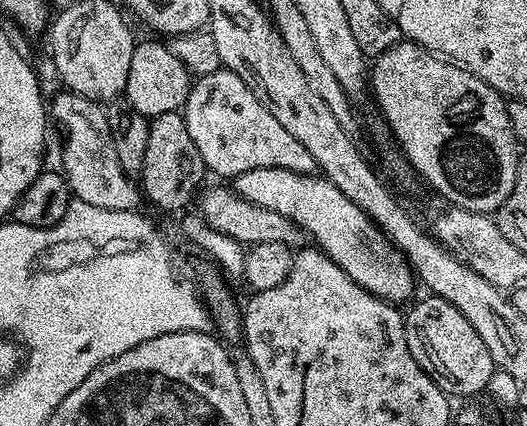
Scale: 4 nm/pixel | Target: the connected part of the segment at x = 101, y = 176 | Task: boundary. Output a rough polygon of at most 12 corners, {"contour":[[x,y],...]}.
{"contour":[[80,94],[50,99],[63,129],[61,173],[85,204],[133,210],[102,105]]}

